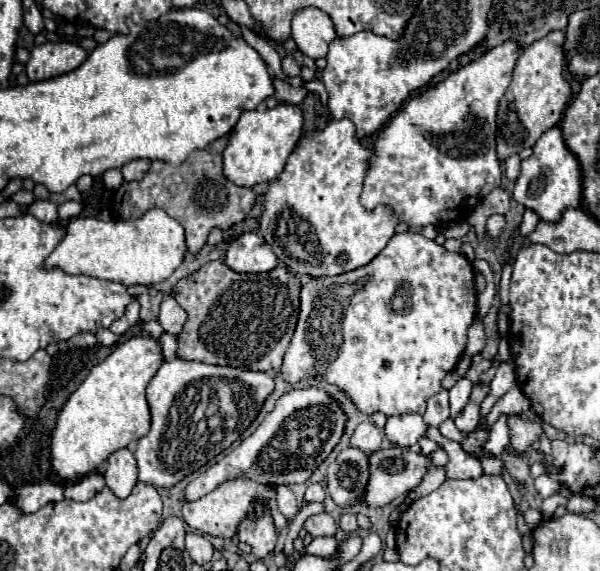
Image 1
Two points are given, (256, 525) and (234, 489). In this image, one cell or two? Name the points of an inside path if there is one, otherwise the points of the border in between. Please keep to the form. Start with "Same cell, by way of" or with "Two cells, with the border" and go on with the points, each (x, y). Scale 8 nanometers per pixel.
Two cells, with the border (235, 539), (237, 528), (239, 527), (241, 520), (250, 511), (253, 511), (255, 514), (258, 515), (261, 515), (263, 513), (263, 507), (261, 502)

